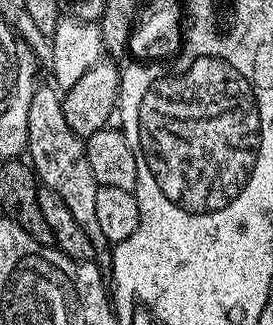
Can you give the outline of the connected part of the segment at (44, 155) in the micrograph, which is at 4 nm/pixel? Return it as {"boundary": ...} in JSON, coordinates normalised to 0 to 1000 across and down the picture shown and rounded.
{"boundary":[[[139,262],[114,305],[114,332],[99,345],[99,418],[106,422],[99,486],[147,569],[216,591],[231,628],[245,628],[260,665],[275,665],[275,677],[286,680],[289,702],[319,714],[341,754],[355,815],[385,825],[407,806],[407,751],[363,705],[363,674],[348,652],[348,591],[359,569],[333,529],[333,505],[319,505],[311,428],[260,406],[260,391],[231,360],[227,292],[190,262],[179,265]]]}

